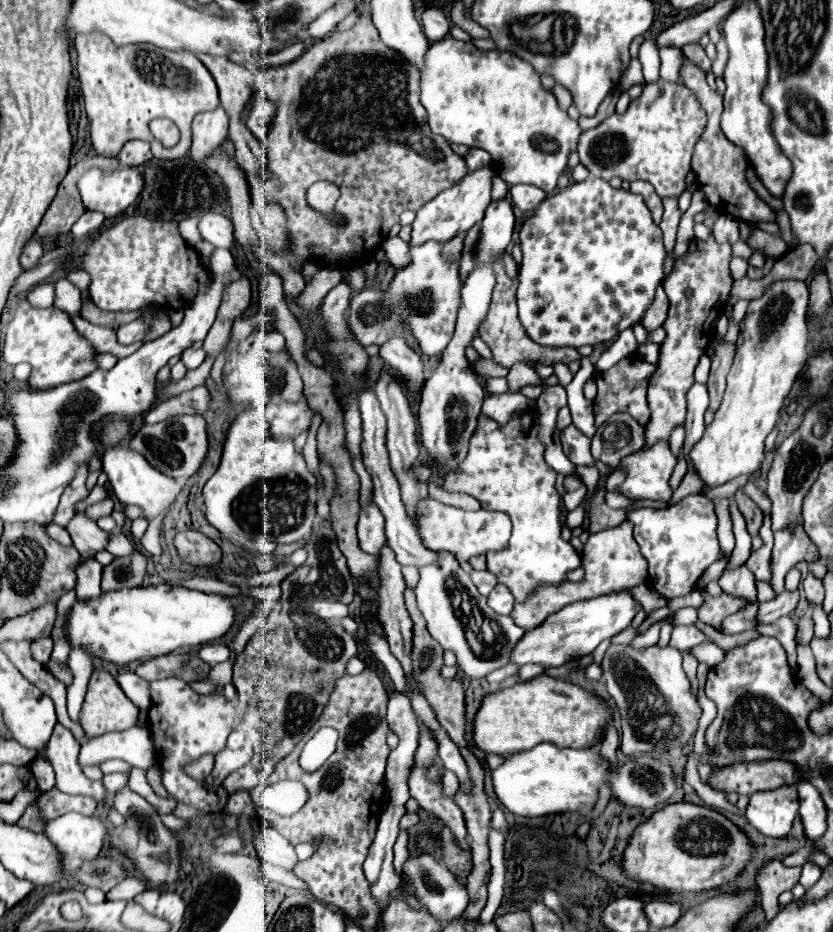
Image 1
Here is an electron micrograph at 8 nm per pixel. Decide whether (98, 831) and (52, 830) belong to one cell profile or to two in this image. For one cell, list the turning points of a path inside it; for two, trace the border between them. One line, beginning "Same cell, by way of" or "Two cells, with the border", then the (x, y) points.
Same cell, by way of (81, 840)

